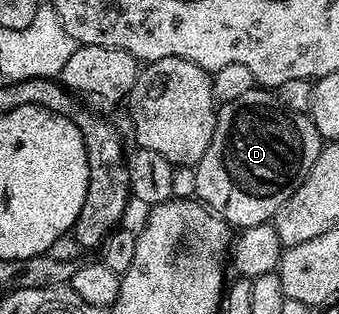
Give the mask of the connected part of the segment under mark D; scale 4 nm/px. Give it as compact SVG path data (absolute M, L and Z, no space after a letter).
M267 88L251 89L246 91L246 95L233 101L225 101L219 106L210 147L206 147L206 155L202 155L202 159L194 166L195 196L228 226L237 230L243 231L271 222L278 207L282 207L282 203L286 203L286 199L290 199L290 195L294 195L296 188L306 179L321 148L320 132L316 130L307 113L290 111L280 103L275 92Z

